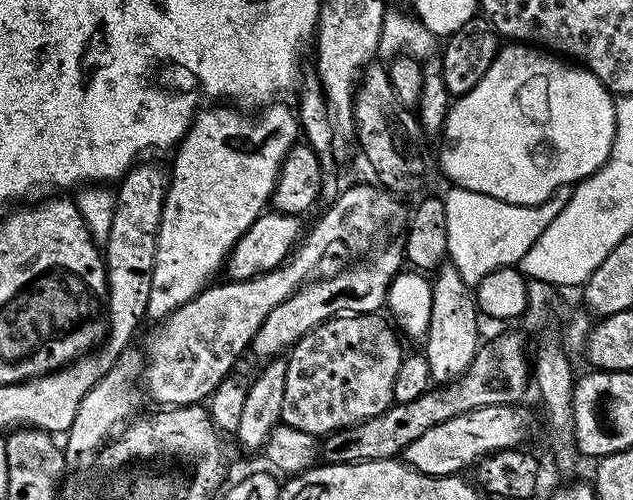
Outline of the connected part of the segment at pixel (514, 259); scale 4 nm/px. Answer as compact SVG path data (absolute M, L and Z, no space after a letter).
M566 183L558 187L544 203L538 203L536 207L522 207L501 201L497 197L489 197L485 193L477 193L469 190L468 187L458 185L450 188L452 191L445 195L443 204L445 205L445 217L449 221L449 245L447 253L449 262L455 266L457 273L461 273L463 280L469 285L480 283L489 273L493 273L502 267L513 267L518 264L521 257L525 257L527 250L541 237L541 233L565 209L573 190L572 184Z

